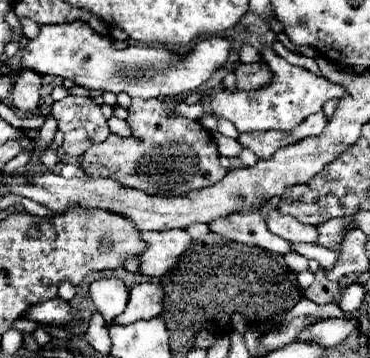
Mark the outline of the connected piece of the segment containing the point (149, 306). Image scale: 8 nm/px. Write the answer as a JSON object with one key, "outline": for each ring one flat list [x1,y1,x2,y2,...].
{"outline":[[139,283,131,289,131,297,127,303,127,309,121,317,117,317,115,323,127,325,139,319,153,319,163,309,163,285,161,283]]}

